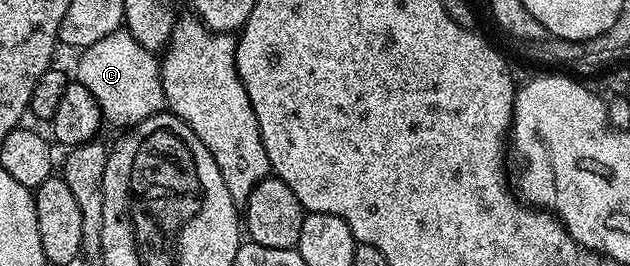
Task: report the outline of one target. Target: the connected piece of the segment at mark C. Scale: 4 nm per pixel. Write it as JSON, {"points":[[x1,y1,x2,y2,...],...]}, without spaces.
{"points":[[118,30,101,38,95,45,82,49,80,56,83,57,79,60,78,83,83,84,85,90,89,90,89,94,93,94,93,98,97,98,99,108,103,111,104,121,108,125,123,128,119,130,130,130,136,124,145,122,150,116,160,115,167,108,165,90,161,86,161,74,159,73,160,61,157,59,156,53,137,42,128,31]]}

